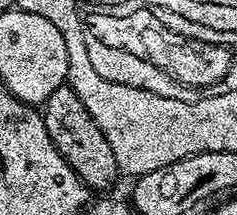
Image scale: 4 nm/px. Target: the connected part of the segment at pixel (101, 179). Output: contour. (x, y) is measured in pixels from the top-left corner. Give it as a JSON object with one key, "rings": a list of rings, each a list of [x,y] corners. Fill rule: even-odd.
{"rings":[[[65,83],[56,88],[54,95],[50,95],[50,99],[44,101],[42,116],[54,147],[64,156],[66,163],[79,175],[80,180],[88,186],[89,190],[111,190],[108,188],[111,187],[112,180],[118,177],[114,151],[110,151],[110,143],[106,135],[102,135],[98,123],[94,123],[90,111],[86,111],[82,99],[78,99],[71,85]]]}

